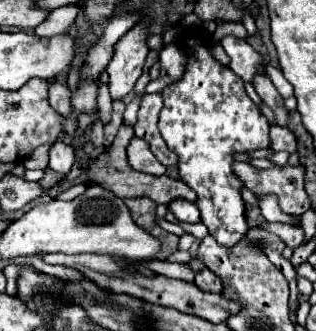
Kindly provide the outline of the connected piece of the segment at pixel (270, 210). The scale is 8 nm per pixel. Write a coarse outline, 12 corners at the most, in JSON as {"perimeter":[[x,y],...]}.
{"perimeter":[[275,196],[259,198],[265,220],[289,222],[293,220],[277,206]]}

